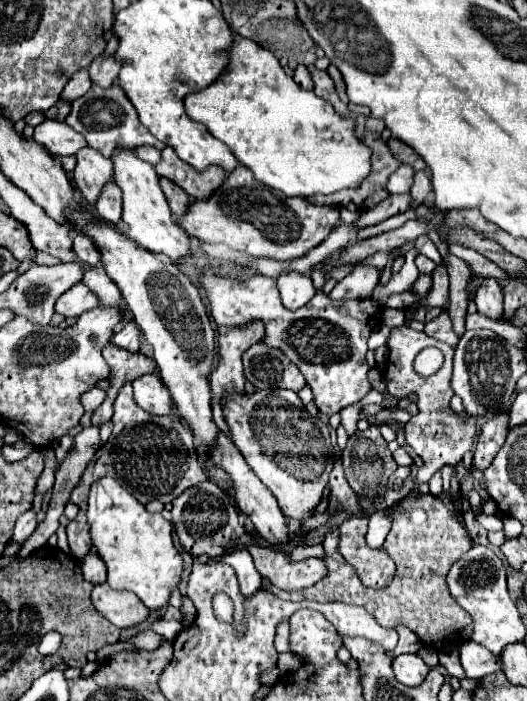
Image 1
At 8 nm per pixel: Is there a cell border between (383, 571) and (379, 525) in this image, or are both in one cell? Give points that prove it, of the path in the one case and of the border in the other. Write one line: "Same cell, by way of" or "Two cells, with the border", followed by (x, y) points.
Two cells, with the border (368, 514), (369, 526), (365, 537), (366, 544), (373, 549), (378, 549), (382, 547)

